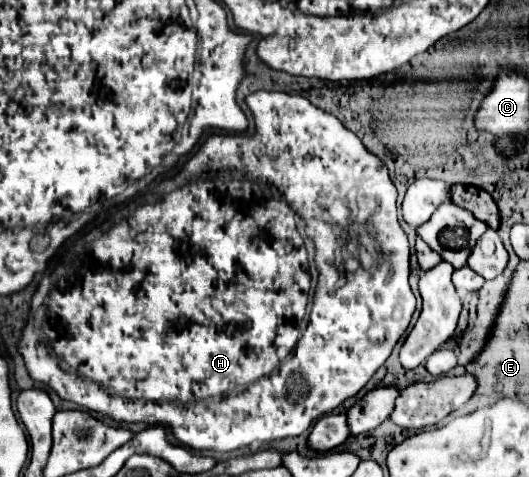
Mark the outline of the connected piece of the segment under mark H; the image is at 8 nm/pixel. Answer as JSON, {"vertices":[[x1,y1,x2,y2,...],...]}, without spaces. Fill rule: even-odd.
{"vertices":[[278,91,255,92,255,94,247,96,247,106,255,116,255,126,257,126,253,136,243,136,243,134,209,136,209,140,205,140,205,144,199,148,199,152,189,160,189,166,183,168,183,172,191,174,189,182,183,184,183,188,177,188,159,198,149,194,147,202,143,206,139,206,135,212,131,212,131,216,127,220,115,224,109,232,103,232,99,238,93,238,91,242,87,242,87,238,83,238,77,246,73,246,73,250,67,250,67,254,63,256,59,266,53,272,43,276,43,280,35,292,33,308,47,308,47,310,33,314,33,322,29,322,29,326,25,326,23,338,19,342,19,352,25,358,25,366,31,374,31,378,53,388,63,400,71,400,87,410,107,414,117,422,171,424,175,438,193,450,231,452,231,450,237,450,243,446,251,446,253,442,269,442,269,440,277,440,277,438,287,438,287,436,301,436,311,426,313,420,329,414,329,410,343,404,343,400,355,396,369,382,369,378,389,358,393,346,397,344,401,334,407,330,409,320,415,312,415,296,409,286,409,242,407,242,403,228,397,222,397,214,395,214,397,190,387,174,387,166,375,154,371,154,361,144,361,140,351,130,347,130,335,116,323,112,321,108,313,106,309,100,305,100,299,95],[341,188,369,188,373,192,373,196,377,198,377,212,371,216,373,223,368,225,368,230,375,236,379,258,377,258,377,264,373,266,373,270,363,272,367,276,357,274,357,282,347,282,343,286,345,302,347,302,343,312,341,314,311,314,309,324,301,338,299,328,305,318,311,278,307,274,307,252,303,246,303,238,297,232,295,212,291,208,295,208,299,214,303,214,305,226,317,224,321,206,335,200,335,196,341,196],[195,404,213,406,213,412,191,412]]}

